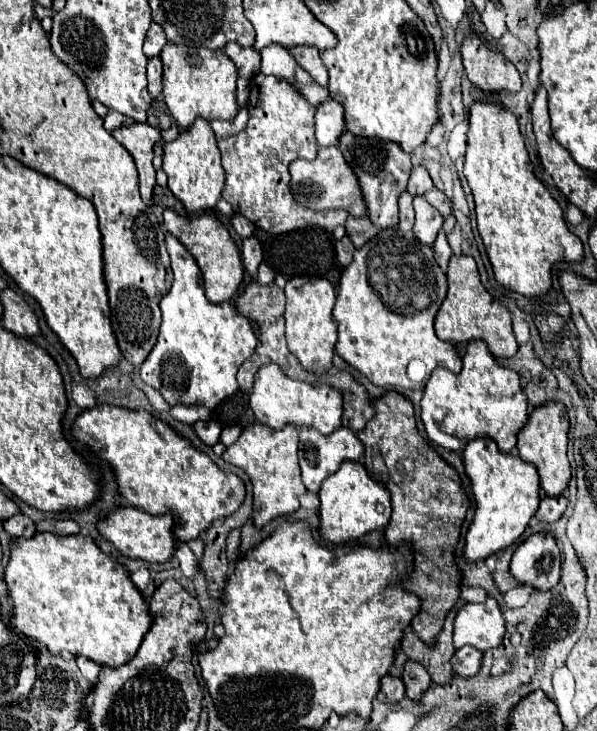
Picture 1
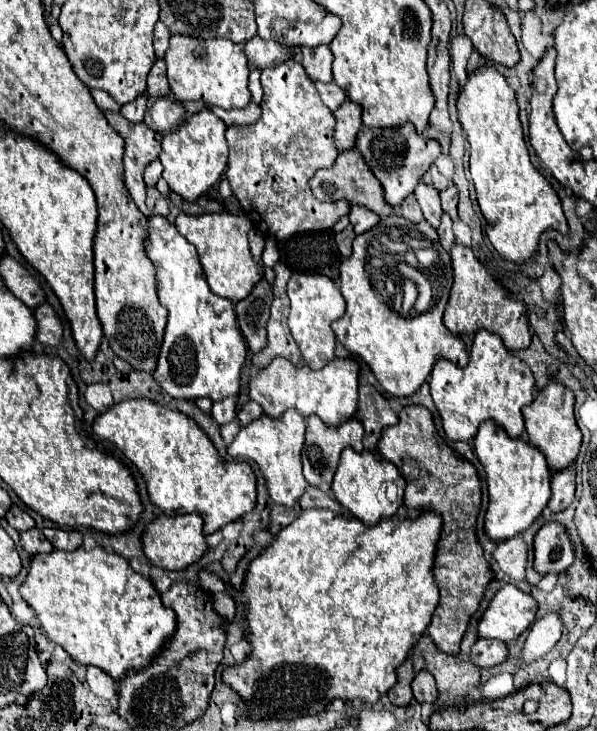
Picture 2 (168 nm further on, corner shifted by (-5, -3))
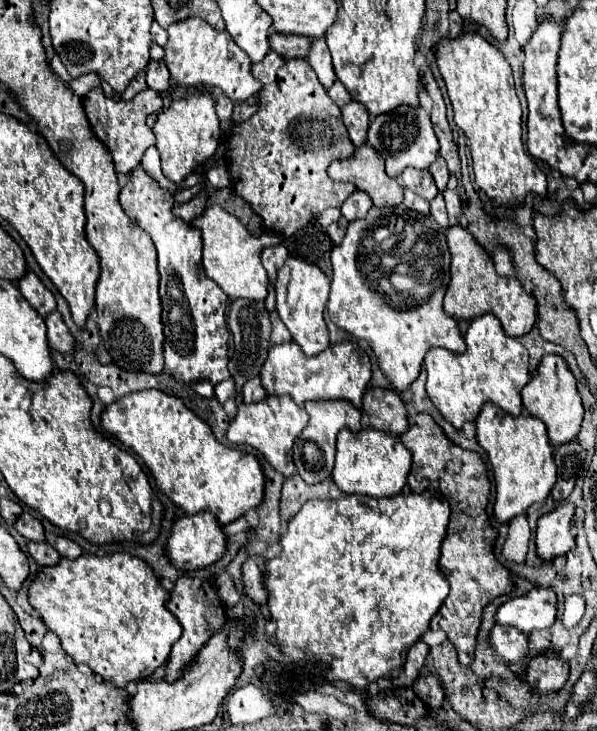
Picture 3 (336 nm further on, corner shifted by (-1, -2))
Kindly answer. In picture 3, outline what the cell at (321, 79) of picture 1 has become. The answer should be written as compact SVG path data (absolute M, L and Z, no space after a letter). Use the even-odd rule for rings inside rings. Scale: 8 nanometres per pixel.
M319 37L313 41L311 45L311 53L307 55L307 63L313 67L313 71L319 77L319 83L329 89L335 81L335 73L333 73L333 65L331 65L331 55L325 43L325 37Z

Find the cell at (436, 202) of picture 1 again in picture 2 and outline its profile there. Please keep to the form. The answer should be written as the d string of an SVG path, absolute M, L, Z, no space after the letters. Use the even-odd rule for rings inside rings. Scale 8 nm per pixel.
M449 186L447 190L441 192L441 206L453 220L457 220L457 188L455 186Z

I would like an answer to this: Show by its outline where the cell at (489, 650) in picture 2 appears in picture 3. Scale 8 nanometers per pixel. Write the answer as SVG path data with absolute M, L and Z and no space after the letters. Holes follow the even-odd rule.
M495 625L489 633L489 647L505 663L517 663L527 655L527 635L513 627Z

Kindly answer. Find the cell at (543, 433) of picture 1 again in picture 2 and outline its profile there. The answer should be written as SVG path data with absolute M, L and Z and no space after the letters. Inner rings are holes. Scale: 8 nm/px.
M549 382L549 386L539 390L537 398L529 406L523 408L525 430L527 430L527 436L529 436L529 442L533 446L537 446L539 450L543 450L551 470L567 468L577 458L577 452L579 452L579 446L581 446L581 430L575 422L573 404L575 404L575 396L573 396L571 390L567 390L563 384Z

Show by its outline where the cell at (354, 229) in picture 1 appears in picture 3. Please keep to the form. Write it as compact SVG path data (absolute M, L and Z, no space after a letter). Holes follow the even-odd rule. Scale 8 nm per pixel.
M357 189L355 193L351 193L351 195L347 197L347 201L345 201L343 207L341 207L341 213L343 213L345 219L355 221L355 219L359 219L359 217L365 217L369 209L371 209L371 199L367 197L367 193L363 193L363 191Z

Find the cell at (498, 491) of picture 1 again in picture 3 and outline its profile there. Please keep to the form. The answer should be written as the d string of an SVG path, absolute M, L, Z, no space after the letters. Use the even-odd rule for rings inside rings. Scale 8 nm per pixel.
M491 403L481 409L475 425L477 441L487 453L495 477L495 521L509 523L513 517L525 515L533 503L545 501L555 485L557 469L553 463L553 451L547 439L547 429L543 421L531 415L511 417Z

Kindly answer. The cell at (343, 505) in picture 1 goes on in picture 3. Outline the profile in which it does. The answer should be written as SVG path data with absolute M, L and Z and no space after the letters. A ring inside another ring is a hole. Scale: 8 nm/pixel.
M369 427L359 433L343 429L337 437L333 481L345 495L369 495L375 499L395 497L403 491L409 469L411 453L401 445L399 437L395 435L387 435Z

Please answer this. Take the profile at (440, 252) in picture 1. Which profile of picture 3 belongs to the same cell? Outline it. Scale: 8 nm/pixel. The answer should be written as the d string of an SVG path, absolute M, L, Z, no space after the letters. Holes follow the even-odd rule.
M441 193L431 201L431 215L433 215L433 219L437 221L437 225L439 225L443 231L449 227L447 211L445 211L445 203L443 203L443 195L441 195Z

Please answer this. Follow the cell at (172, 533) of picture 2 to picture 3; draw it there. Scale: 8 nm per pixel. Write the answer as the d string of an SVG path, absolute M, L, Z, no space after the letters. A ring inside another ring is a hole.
M203 511L203 513L191 515L191 517L187 515L187 517L175 519L175 523L171 527L171 535L165 545L165 557L179 571L193 571L193 569L201 569L201 567L207 567L207 565L219 561L225 553L225 543L227 543L227 539L223 535L219 523L215 521L215 517L207 511Z

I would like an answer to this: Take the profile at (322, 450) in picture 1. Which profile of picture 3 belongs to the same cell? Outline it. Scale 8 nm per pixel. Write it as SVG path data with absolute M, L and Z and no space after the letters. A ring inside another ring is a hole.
M307 401L305 411L309 413L309 425L301 431L293 445L293 461L297 473L311 485L331 477L335 459L335 441L341 429L361 431L361 411L347 401Z

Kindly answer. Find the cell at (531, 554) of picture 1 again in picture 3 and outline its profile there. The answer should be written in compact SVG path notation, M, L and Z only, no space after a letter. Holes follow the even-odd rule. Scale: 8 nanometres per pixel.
M563 503L555 511L539 517L537 521L537 557L551 561L569 553L575 547L575 537L569 533L573 519L573 505Z

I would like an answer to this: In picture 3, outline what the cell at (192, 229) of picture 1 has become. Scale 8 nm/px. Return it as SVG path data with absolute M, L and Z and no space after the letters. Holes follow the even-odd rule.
M211 205L209 209L205 209L203 215L195 217L191 221L193 229L201 231L203 237L203 269L205 275L215 281L229 299L265 299L267 297L267 271L261 265L261 249L269 247L269 245L277 245L281 243L281 237L273 231L263 233L261 237L253 237L235 215L227 213L225 209L221 209L219 205Z

